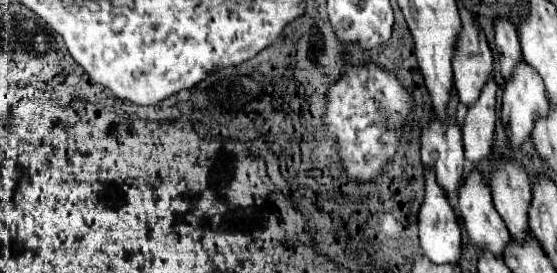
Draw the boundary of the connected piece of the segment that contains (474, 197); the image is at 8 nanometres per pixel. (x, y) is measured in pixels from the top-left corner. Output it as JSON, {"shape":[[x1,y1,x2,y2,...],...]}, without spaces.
{"shape":[[469,173,465,177,457,205,471,243,481,251,489,251,497,257,503,257,511,235,501,215,497,215,491,201,491,191,483,183,479,173]]}

